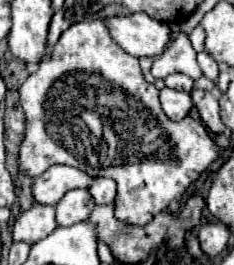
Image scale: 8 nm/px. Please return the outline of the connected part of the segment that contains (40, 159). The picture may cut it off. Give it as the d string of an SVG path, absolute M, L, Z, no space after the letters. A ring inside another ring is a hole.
M104 19L80 21L70 25L52 49L52 59L42 61L38 69L20 87L22 109L26 113L26 137L20 145L20 171L28 177L42 175L50 165L62 163L86 171L90 177L112 177L118 183L116 195L116 217L132 223L146 225L160 211L168 209L170 203L182 195L192 181L218 157L218 145L212 141L208 129L186 117L182 121L170 121L160 107L158 89L144 81L138 57L130 57L124 49L118 49L110 41L110 29ZM98 115L102 129L94 129L82 119Z

